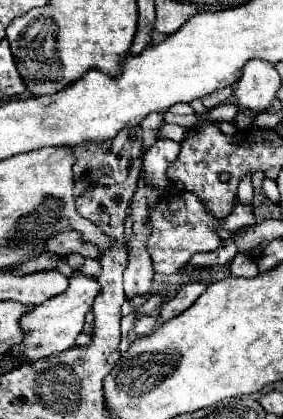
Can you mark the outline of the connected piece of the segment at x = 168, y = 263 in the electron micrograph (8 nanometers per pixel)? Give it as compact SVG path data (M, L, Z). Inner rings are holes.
M185 191L183 197L177 197L177 195L175 195L175 199L173 197L165 197L163 205L159 205L159 211L151 217L149 223L153 227L153 233L149 237L147 247L151 251L151 257L153 257L153 263L155 263L155 271L171 275L171 273L177 273L181 267L185 267L185 263L195 253L215 251L221 245L221 239L215 233L215 227L223 227L227 231L235 231L235 229L241 229L241 227L247 227L247 225L255 225L255 217L253 217L253 209L251 207L245 207L245 205L241 205L237 201L235 209L233 209L233 215L229 215L229 219L225 219L225 221L217 221L205 211L205 205L201 203L196 195Z

